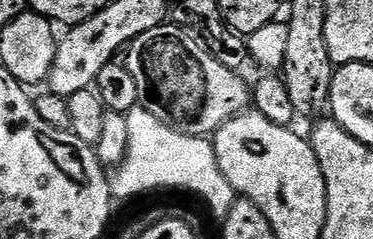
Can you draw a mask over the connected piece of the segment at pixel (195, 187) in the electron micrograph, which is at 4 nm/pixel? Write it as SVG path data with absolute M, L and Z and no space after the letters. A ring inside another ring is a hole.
M139 106L127 113L127 117L130 126L128 149L110 180L112 195L117 201L140 196L143 192L152 192L155 188L185 188L186 191L201 196L212 207L216 218L222 218L228 213L234 193L218 166L211 139L182 134L166 126L166 122L158 122L154 114Z

